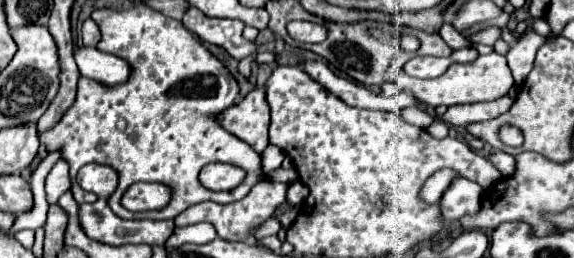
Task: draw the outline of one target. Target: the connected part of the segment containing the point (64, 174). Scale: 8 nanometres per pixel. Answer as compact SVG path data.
M58 160L54 164L54 168L50 170L50 174L46 176L46 200L48 204L56 204L58 198L68 192L72 188L72 180L70 180L70 174L68 174L68 164Z

